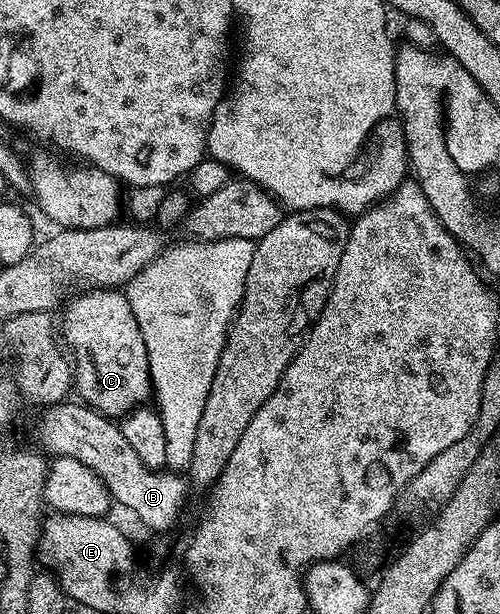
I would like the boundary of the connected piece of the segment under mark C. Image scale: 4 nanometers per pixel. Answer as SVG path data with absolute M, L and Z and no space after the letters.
M89 289L78 295L81 295L78 299L70 298L64 304L60 312L61 319L59 315L59 335L71 356L76 394L81 394L78 395L80 402L95 408L102 415L124 417L137 407L148 404L153 395L153 382L149 379L147 345L143 345L143 333L139 333L135 313L131 313L131 305L120 290Z

